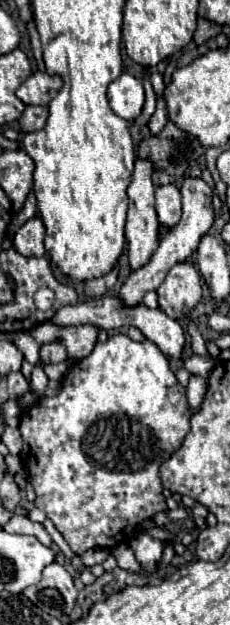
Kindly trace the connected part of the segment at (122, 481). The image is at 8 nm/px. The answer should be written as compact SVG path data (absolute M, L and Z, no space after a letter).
M114 333L110 335L104 343L96 343L92 353L78 361L70 371L68 375L64 377L64 387L62 391L56 395L56 397L42 397L36 405L32 405L30 409L26 409L22 413L22 421L20 421L20 433L22 433L22 441L24 441L24 447L22 447L22 453L20 453L20 461L22 461L22 467L28 475L28 479L32 481L34 485L34 491L36 491L36 507L42 509L56 525L56 529L64 535L64 539L68 541L70 549L76 553L76 555L82 555L84 551L88 549L114 549L122 543L128 543L132 537L134 537L134 531L138 529L138 525L150 517L154 517L156 513L166 513L168 507L166 507L166 501L164 501L164 495L162 495L162 481L160 481L160 463L168 461L178 449L180 449L180 443L184 441L186 433L188 433L188 427L190 427L190 407L188 407L188 401L186 401L186 389L182 389L182 385L178 383L176 375L170 371L170 365L168 365L168 357L156 347L156 343L152 341L132 341L128 335L124 333Z

